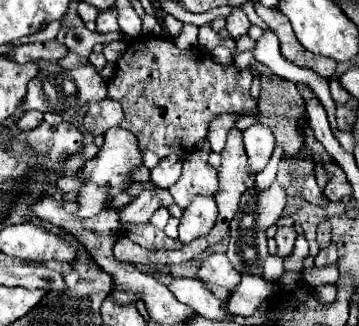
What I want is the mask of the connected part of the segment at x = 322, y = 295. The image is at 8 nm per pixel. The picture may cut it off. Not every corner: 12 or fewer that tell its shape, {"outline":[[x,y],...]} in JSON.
{"outline":[[336,285],[316,287],[316,299],[324,305],[336,301]]}

